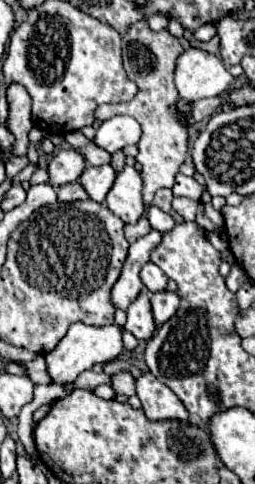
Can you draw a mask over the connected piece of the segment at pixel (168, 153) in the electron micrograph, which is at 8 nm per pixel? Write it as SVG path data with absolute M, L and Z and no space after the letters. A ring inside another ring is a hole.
M142 18L140 22L132 24L128 32L122 36L122 62L128 78L136 82L138 94L130 102L118 102L118 104L102 104L96 108L94 118L96 120L108 120L116 114L128 114L142 126L140 142L136 144L138 154L136 160L142 164L142 196L144 204L150 206L154 192L158 188L172 188L174 176L178 174L186 152L188 152L188 126L194 122L200 122L202 118L208 118L218 110L221 104L220 97L200 99L191 104L192 114L188 120L182 120L178 112L174 112L174 104L178 102L178 92L174 86L174 68L176 58L180 56L182 46L176 36L172 36L168 30L154 32L148 26L148 20Z

